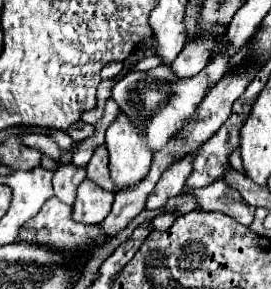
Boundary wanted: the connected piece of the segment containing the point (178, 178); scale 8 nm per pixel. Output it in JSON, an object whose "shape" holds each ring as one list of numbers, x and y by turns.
{"shape":[[185,156,183,160,171,164,171,168,167,168,163,172,155,190,147,198,145,210,157,210,157,208,165,206,167,200,175,198,183,188,183,180,187,180,187,172,191,172,191,156]]}

